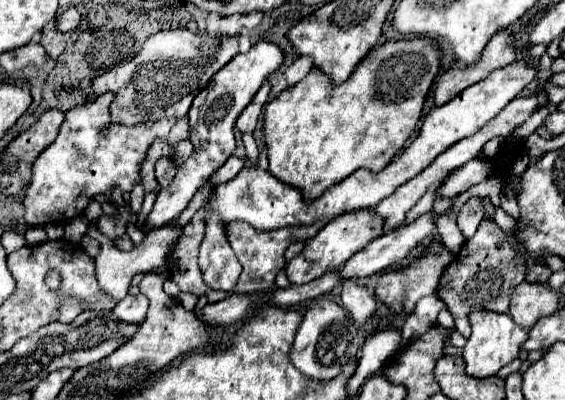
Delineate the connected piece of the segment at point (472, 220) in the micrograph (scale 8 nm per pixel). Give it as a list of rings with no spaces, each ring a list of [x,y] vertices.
[[[470,197],[459,211],[457,225],[460,231],[462,231],[462,235],[466,239],[470,239],[476,233],[476,229],[478,229],[482,219],[484,219],[482,197]]]

